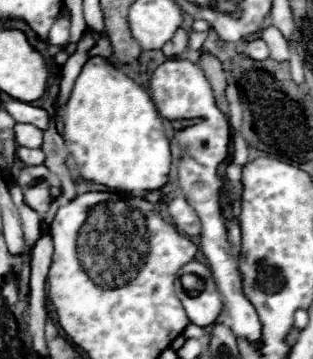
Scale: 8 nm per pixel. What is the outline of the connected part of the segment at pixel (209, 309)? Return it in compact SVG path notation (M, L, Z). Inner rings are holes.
M190 261L178 271L174 291L176 291L178 299L182 301L186 313L194 325L200 325L200 327L212 325L222 311L222 299L220 299L220 293L216 289L216 283L212 279L212 273L200 261ZM184 275L196 275L198 277L198 289L196 291L184 289L184 285L182 285Z

